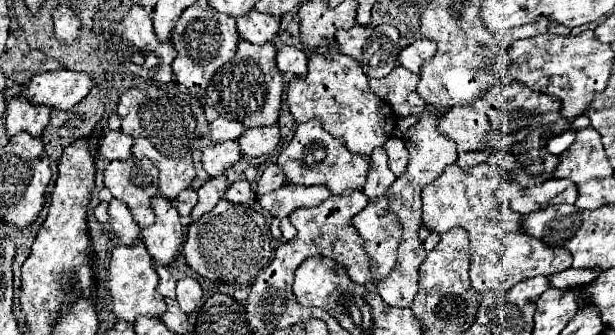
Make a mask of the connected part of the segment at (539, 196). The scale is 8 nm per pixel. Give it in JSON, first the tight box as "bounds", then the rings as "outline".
{"bounds":[496,177,578,215],"outline":[[[512,177],[510,183],[498,189],[496,197],[498,199],[502,197],[502,203],[508,205],[512,211],[528,215],[550,205],[560,205],[560,203],[574,205],[578,197],[578,189],[576,185],[568,185],[566,189],[562,189],[562,181],[554,177],[546,183],[534,183],[530,187],[516,191],[516,177]]]}

